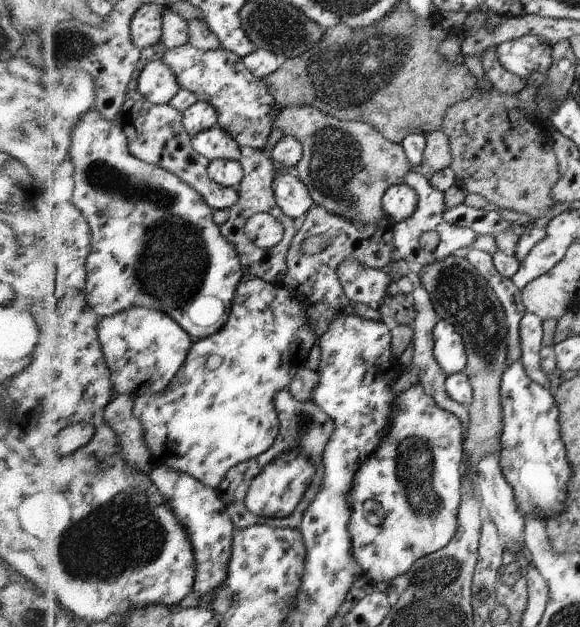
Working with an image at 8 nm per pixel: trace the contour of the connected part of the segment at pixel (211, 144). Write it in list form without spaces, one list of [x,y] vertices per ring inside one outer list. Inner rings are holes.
[[[213,127],[193,137],[193,146],[211,161],[217,159],[241,160],[241,145],[223,127]]]

